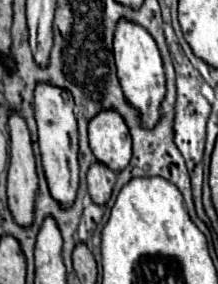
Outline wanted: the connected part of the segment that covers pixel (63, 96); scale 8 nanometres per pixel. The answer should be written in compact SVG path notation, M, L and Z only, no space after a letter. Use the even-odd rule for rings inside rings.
M39 82L35 88L33 108L39 126L39 148L51 196L57 202L61 202L61 206L69 206L75 200L79 184L79 164L77 164L79 146L77 146L77 122L73 114L73 98L71 94L67 94L67 90L59 90L59 86L51 82Z

